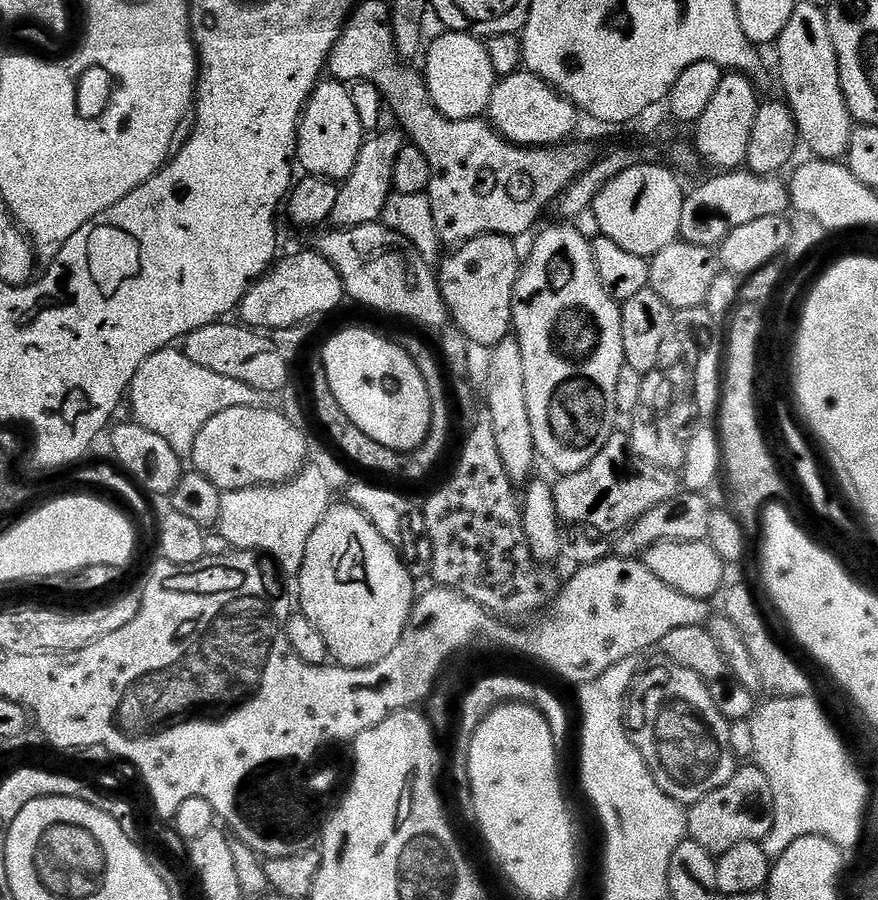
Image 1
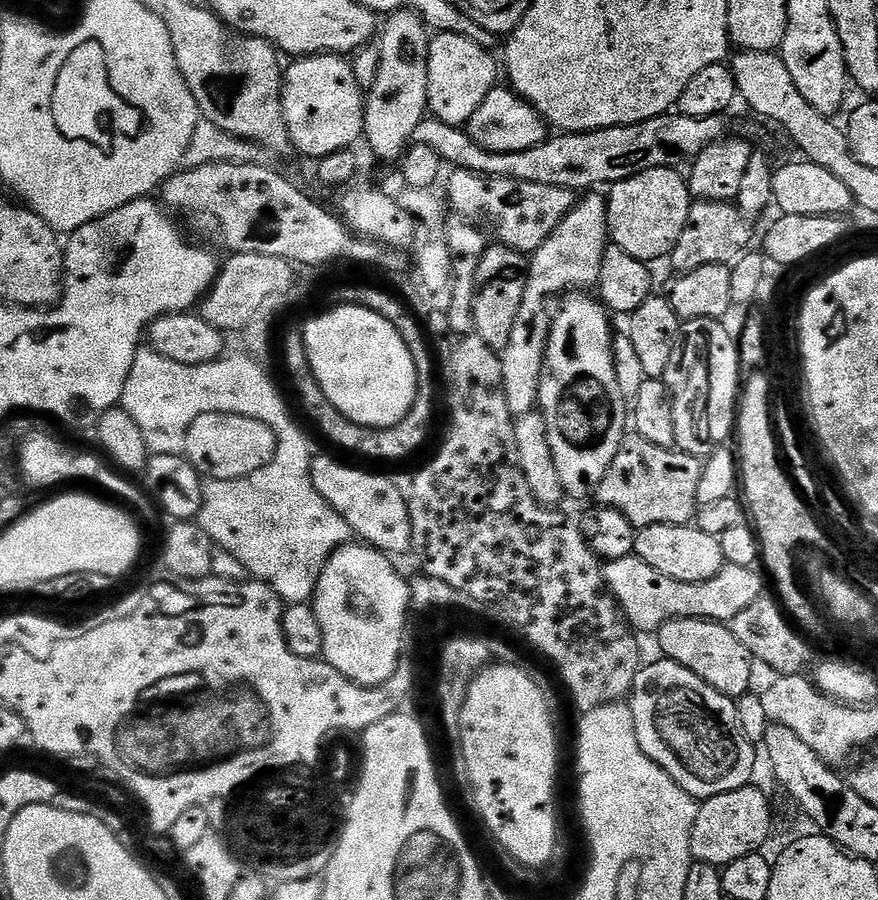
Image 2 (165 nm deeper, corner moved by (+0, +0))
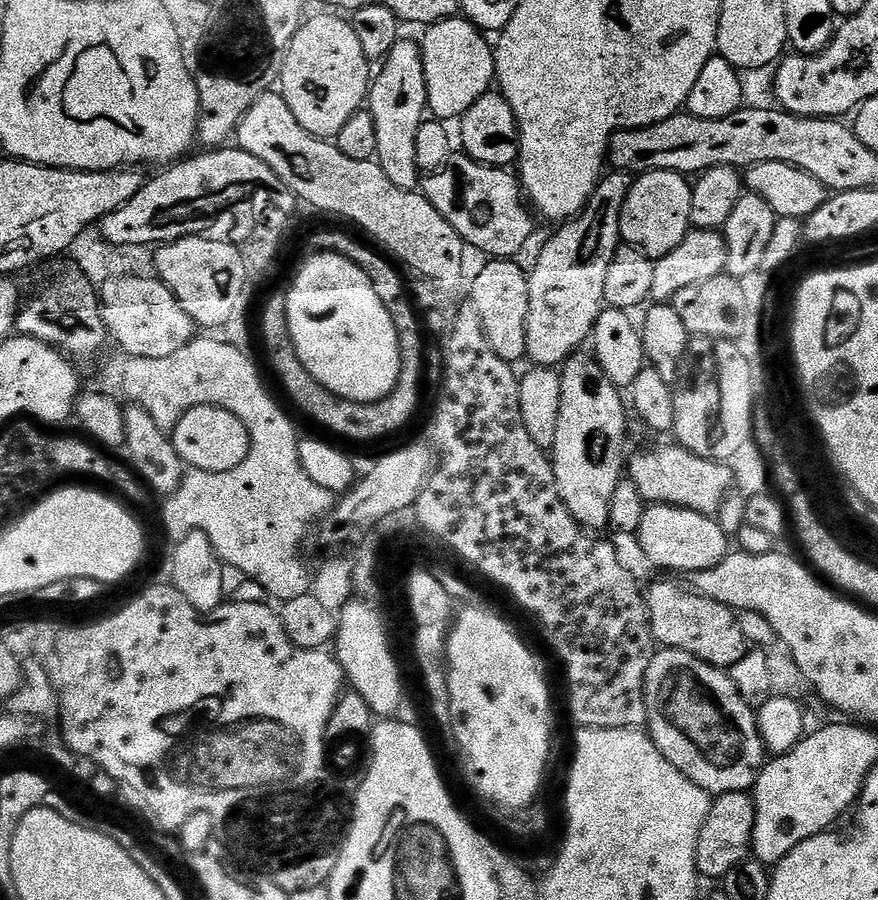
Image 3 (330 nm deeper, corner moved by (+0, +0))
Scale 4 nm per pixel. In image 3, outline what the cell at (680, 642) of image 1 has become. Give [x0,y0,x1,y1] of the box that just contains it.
[647,584,750,670]

